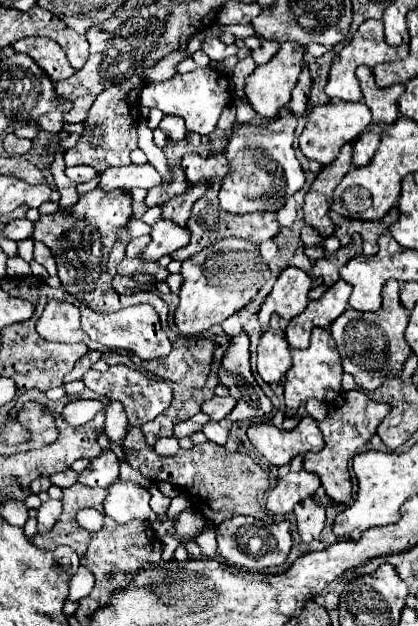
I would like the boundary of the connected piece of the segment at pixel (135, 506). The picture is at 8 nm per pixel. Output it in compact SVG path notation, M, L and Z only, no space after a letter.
M117 479L107 489L107 517L111 517L117 523L127 523L131 519L143 519L143 521L155 521L155 513L149 507L149 491L133 481L121 481Z

